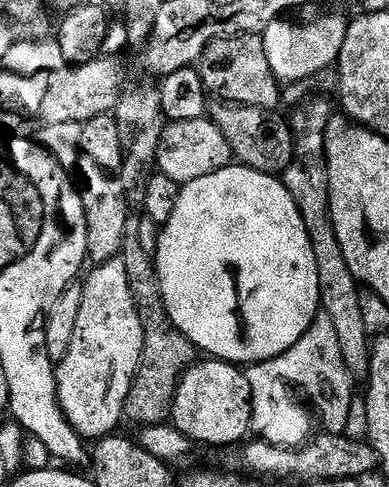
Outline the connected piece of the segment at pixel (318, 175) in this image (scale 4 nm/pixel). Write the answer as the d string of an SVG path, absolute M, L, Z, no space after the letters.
M313 98L310 102L304 102L302 101L302 106L291 114L295 152L291 164L285 170L283 181L287 192L291 192L291 200L295 200L295 208L299 208L299 216L303 216L303 224L307 224L311 248L315 248L315 264L319 264L321 310L327 316L331 316L331 324L335 324L335 332L339 332L339 349L343 351L343 360L350 375L354 379L365 380L369 377L371 334L365 331L365 310L361 307L362 291L351 268L347 268L343 248L339 248L339 236L335 236L335 224L331 220L329 203L325 133L327 124L335 116L335 106L333 110L332 104L325 98Z

